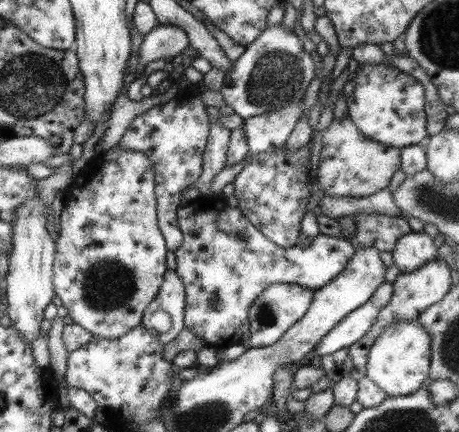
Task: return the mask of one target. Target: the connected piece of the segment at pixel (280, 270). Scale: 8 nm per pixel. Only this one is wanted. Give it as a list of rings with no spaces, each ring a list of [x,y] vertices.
[[[198,196],[176,210],[177,226],[182,234],[182,243],[174,255],[174,273],[184,286],[184,328],[215,348],[227,348],[249,338],[247,309],[259,291],[268,284],[296,284],[309,290],[325,286],[333,280],[353,256],[354,248],[343,237],[318,234],[307,244],[296,244],[291,248],[279,248],[261,234],[237,207],[230,208],[224,200],[215,196]]]

